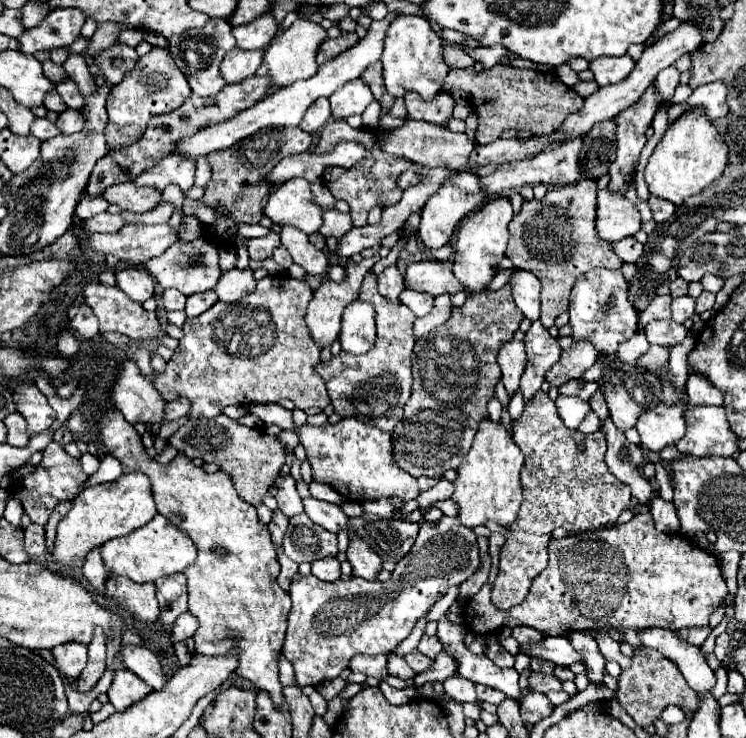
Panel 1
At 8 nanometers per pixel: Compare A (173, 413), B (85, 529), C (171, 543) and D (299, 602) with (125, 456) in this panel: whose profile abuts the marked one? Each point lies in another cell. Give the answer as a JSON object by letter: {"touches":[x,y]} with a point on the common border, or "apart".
{"A":"apart","B":{"touches":[150,486]},"C":{"touches":[187,534]},"D":{"touches":[286,622]}}

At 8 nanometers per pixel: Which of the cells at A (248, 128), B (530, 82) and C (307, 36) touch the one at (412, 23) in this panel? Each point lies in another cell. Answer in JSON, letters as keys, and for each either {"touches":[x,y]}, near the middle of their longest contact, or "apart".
{"A":{"touches":[385,35]},"B":{"touches":[445,79]},"C":"apart"}

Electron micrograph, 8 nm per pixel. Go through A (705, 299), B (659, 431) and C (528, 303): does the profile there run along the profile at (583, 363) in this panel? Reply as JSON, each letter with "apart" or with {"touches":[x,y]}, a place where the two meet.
{"A":"apart","B":"apart","C":"apart"}

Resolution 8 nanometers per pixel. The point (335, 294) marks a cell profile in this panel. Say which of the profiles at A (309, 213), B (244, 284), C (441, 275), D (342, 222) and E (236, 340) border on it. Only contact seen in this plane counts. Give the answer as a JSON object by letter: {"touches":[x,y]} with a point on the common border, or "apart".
{"A":"apart","B":"apart","C":"apart","D":"apart","E":{"touches":[307,325]}}

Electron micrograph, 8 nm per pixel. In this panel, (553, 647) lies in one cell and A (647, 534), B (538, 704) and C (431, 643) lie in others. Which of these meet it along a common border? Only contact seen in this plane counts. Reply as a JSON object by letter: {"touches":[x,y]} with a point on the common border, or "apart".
{"A":{"touches":[554,635]},"B":"apart","C":"apart"}

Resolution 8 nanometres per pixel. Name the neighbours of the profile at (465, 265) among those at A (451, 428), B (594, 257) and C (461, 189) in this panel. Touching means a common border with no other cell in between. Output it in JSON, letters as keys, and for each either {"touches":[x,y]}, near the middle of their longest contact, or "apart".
{"A":{"touches":[478,293]},"B":{"touches":[508,234]},"C":{"touches":[471,213]}}

